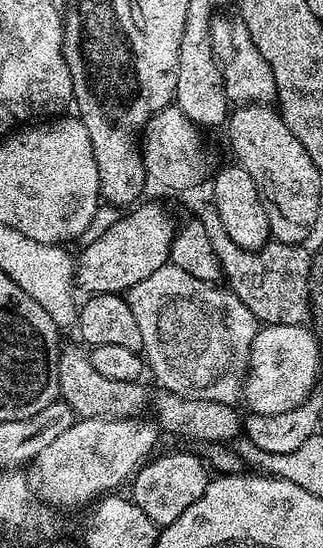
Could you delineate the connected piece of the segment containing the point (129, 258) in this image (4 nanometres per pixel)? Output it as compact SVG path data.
M141 202L126 214L118 215L115 226L107 234L84 245L75 260L75 284L85 294L98 292L128 293L135 282L143 282L169 263L175 223L173 216L161 204Z

